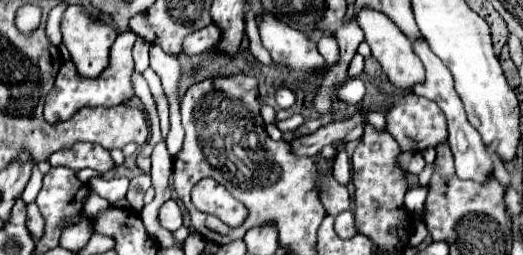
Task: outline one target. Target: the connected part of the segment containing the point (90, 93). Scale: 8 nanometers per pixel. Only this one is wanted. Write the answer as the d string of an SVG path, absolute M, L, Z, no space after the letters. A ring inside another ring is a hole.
M130 28L120 32L116 38L112 50L110 50L110 64L108 68L98 76L98 78L82 78L74 63L69 60L65 61L56 76L54 90L46 98L44 106L44 116L48 122L58 122L58 120L68 120L78 108L82 106L120 106L128 100L134 98L134 86L132 86L132 74L134 74L134 60L132 57L132 46L136 42L138 34L134 34Z

